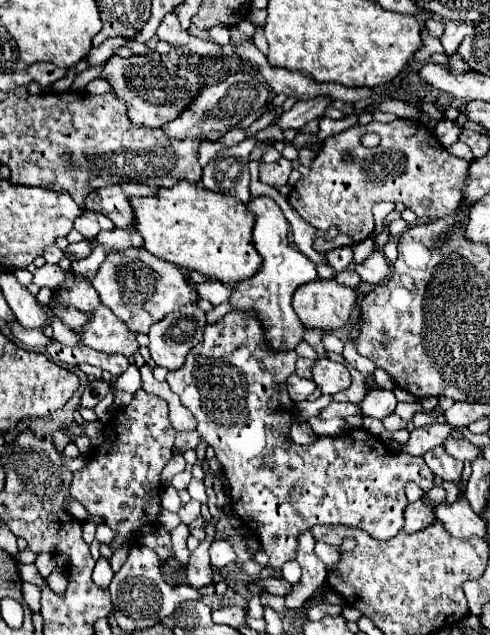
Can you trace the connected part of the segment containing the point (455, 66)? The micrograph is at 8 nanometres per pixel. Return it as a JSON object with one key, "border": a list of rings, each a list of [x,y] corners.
{"border":[[[455,52],[455,54],[447,56],[447,60],[449,60],[447,68],[449,68],[449,72],[451,72],[451,74],[463,74],[463,72],[469,72],[469,70],[471,70],[471,68],[467,68],[467,62],[461,58],[461,54],[459,54],[459,52]]]}

